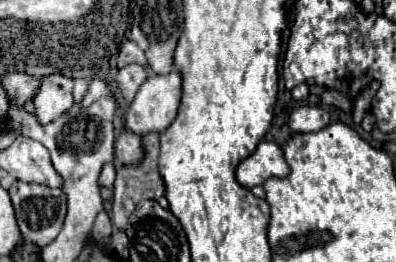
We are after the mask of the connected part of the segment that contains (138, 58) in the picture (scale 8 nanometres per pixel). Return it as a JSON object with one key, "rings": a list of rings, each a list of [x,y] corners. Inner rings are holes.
{"rings":[[[124,40],[120,46],[120,54],[118,54],[118,68],[126,66],[126,64],[140,64],[146,66],[146,58],[144,52],[132,42],[132,40]]]}

